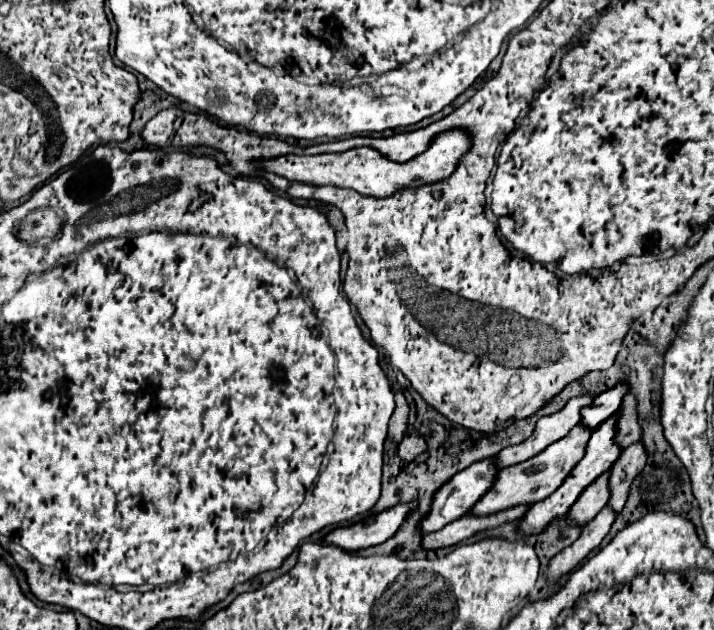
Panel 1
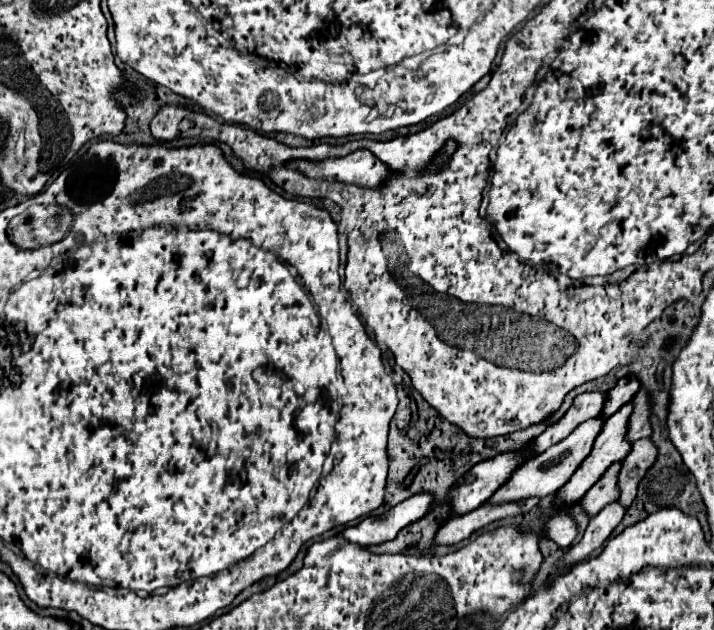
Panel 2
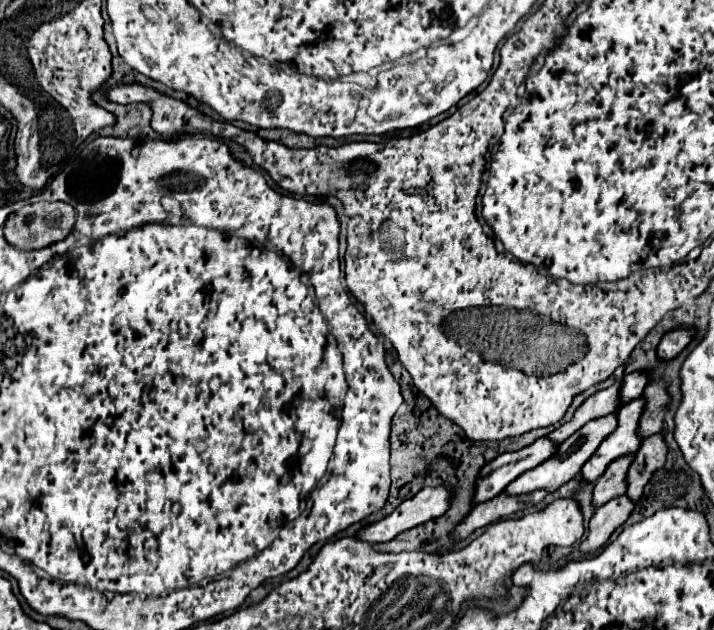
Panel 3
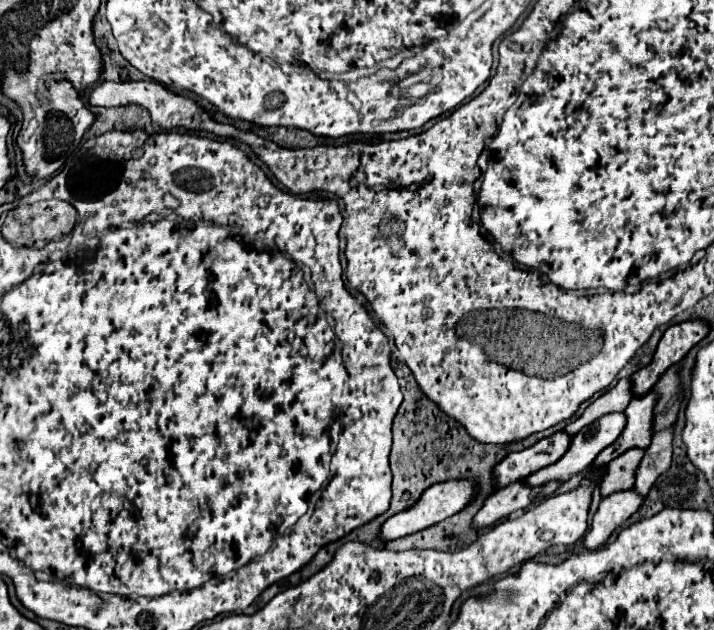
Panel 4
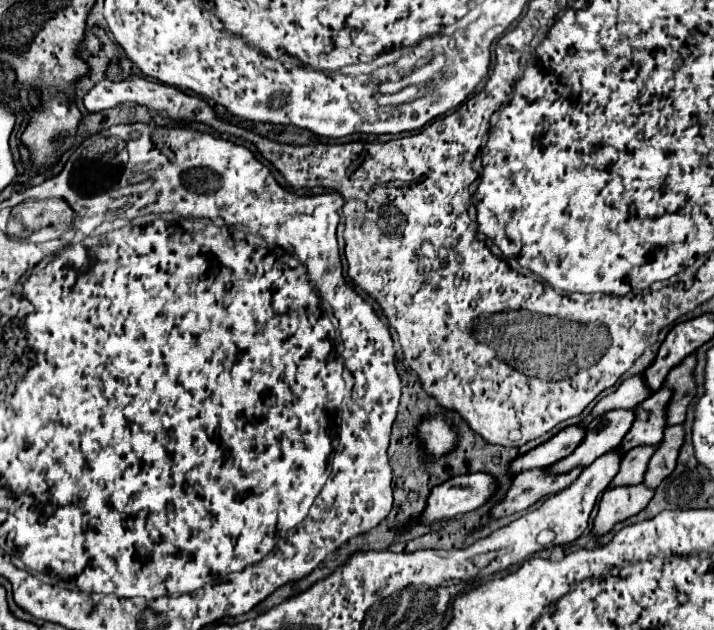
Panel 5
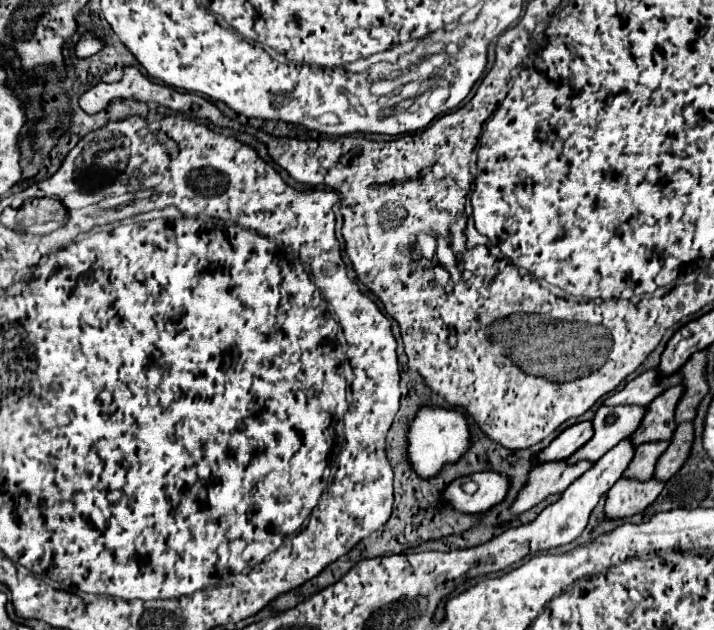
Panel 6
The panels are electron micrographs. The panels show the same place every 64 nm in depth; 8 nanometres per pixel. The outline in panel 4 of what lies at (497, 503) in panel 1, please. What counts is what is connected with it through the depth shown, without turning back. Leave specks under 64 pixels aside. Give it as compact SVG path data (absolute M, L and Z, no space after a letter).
M608 414L608 416L602 416L602 418L594 420L592 424L584 426L578 434L572 436L566 454L564 454L558 462L540 468L538 472L526 476L522 482L524 482L528 488L534 488L534 486L542 486L542 484L548 484L548 482L560 482L560 484L562 484L562 482L570 480L574 474L578 474L578 472L582 472L584 468L588 468L590 462L598 456L598 452L604 450L604 446L612 444L612 440L616 440L616 436L620 436L622 430L624 430L624 414Z

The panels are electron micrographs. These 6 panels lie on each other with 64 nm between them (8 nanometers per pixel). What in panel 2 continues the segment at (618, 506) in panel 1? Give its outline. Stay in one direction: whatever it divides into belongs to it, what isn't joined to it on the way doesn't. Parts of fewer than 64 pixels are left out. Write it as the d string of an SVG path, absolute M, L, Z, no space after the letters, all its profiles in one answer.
M642 438L632 444L632 450L622 460L622 468L618 474L618 490L620 490L618 502L624 508L632 504L636 496L636 484L644 478L644 472L652 466L654 458L656 458L656 446L648 438Z

